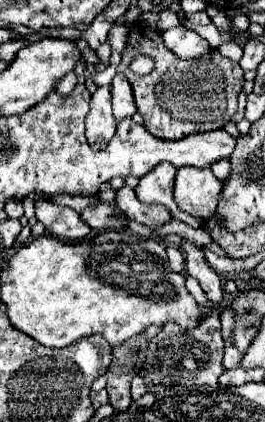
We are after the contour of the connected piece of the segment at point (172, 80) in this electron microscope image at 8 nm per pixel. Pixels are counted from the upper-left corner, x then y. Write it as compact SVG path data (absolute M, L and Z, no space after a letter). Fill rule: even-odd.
M135 23L131 27L117 71L123 73L133 87L137 111L143 115L143 125L147 131L169 141L183 139L191 133L221 129L225 123L229 123L237 111L237 97L245 83L239 63L229 61L219 51L209 51L199 59L179 59L163 45L159 31L143 23ZM137 55L149 55L155 61L153 73L141 77L129 69Z

